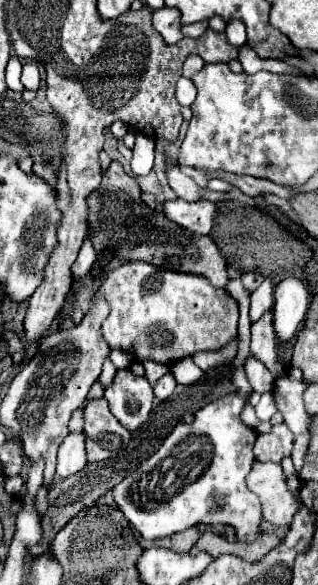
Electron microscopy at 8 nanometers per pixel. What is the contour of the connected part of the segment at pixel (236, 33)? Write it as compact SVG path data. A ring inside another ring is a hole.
M240 21L228 23L228 27L226 27L226 37L228 37L228 43L230 43L230 45L236 45L236 47L244 45L244 43L246 43L246 29L244 29L244 25L242 25Z

